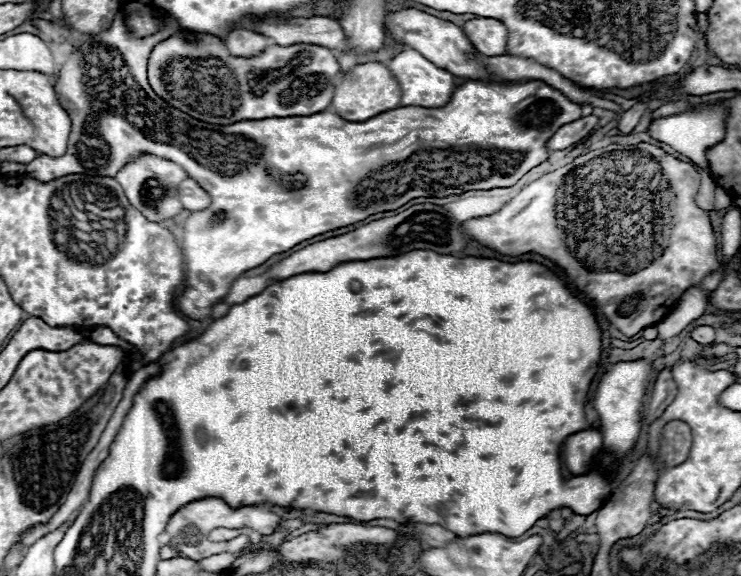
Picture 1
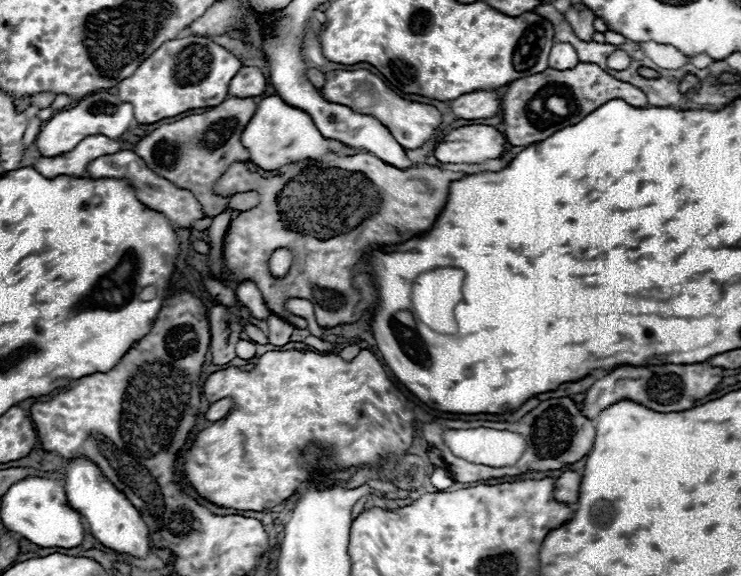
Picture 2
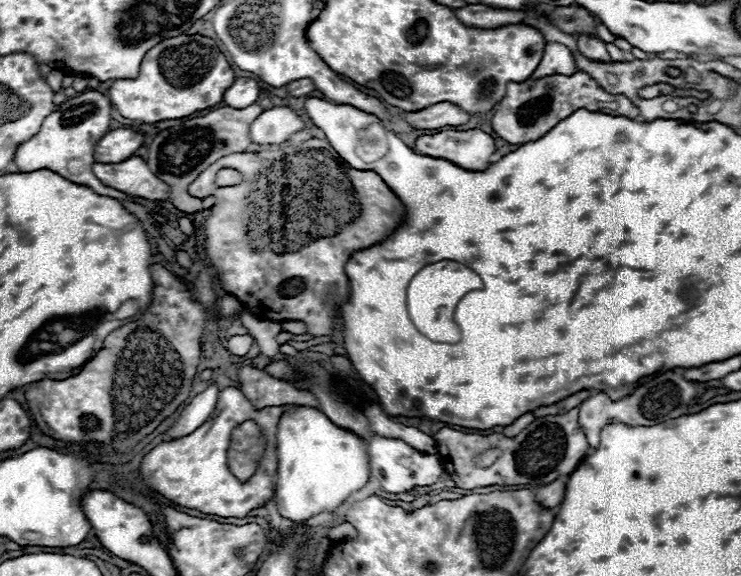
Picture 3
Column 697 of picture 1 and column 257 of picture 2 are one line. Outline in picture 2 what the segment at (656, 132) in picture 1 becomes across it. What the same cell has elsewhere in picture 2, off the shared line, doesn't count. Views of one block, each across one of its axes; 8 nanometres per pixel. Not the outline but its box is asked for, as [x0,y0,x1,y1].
[240,94,332,170]

